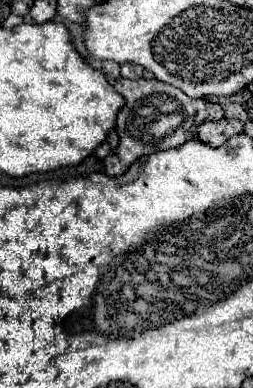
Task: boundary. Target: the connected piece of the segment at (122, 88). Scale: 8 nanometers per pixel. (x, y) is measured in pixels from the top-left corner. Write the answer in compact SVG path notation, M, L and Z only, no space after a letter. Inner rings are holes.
M117 78L115 90L125 98L125 106L117 114L117 148L105 158L105 172L109 176L123 174L135 160L147 156L151 152L175 148L197 136L197 126L203 120L219 120L223 118L223 110L219 104L213 104L205 98L189 98L181 90L167 86L159 80L127 80Z

